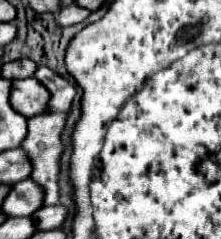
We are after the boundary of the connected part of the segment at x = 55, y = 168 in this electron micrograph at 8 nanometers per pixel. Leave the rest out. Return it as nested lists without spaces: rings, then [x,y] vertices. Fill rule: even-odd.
[[[45,113],[29,119],[29,133],[21,145],[23,151],[31,157],[33,163],[33,173],[31,179],[39,183],[45,189],[45,205],[57,205],[59,203],[59,173],[61,173],[61,155],[65,151],[63,145],[63,129],[67,123],[69,113]]]

